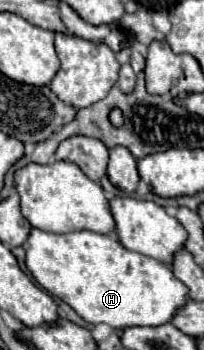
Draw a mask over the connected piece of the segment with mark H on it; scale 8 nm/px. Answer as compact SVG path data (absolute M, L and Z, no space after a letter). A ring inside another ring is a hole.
M33 227L25 243L25 267L47 293L63 299L93 325L105 323L113 329L163 325L187 301L187 287L165 263L129 251L115 237L93 231L53 235Z

